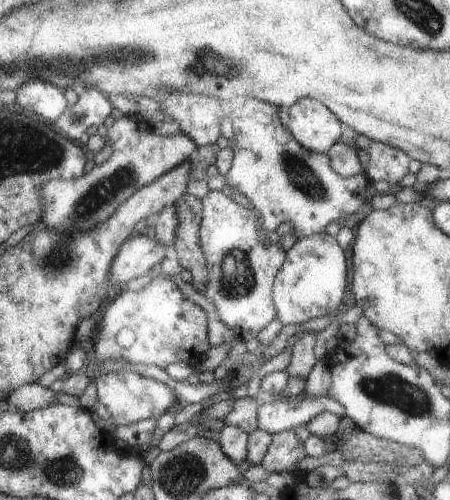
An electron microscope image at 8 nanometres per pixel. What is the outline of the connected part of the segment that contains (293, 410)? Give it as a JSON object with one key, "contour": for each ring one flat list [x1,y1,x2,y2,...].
{"contour":[[329,396,274,401,256,407,256,425,261,431,273,435,299,425,308,425,319,412,328,411,343,417,343,409]]}

